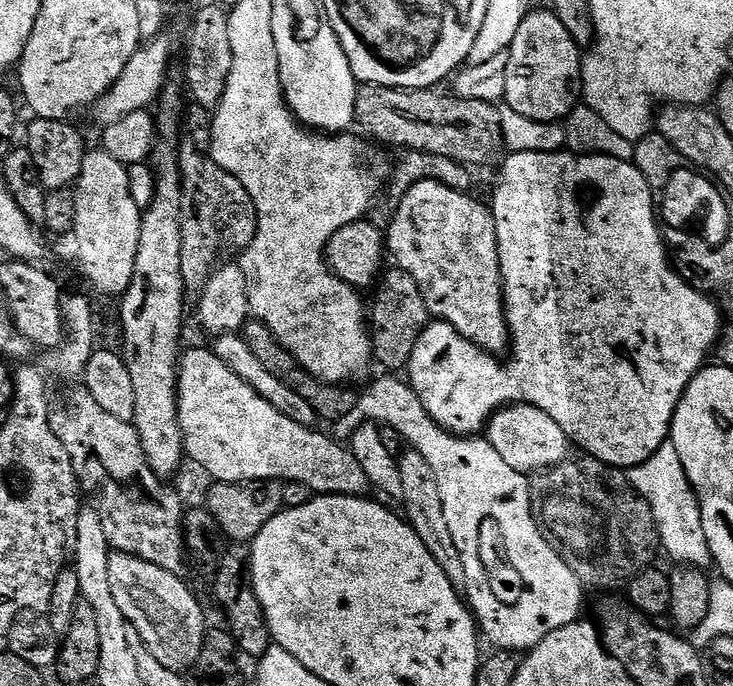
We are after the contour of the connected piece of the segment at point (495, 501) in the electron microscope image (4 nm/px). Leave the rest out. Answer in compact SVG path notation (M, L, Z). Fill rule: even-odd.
M384 374L358 396L355 415L365 416L368 420L377 420L380 424L389 424L409 449L415 450L426 458L426 463L438 477L438 490L442 494L442 514L446 516L446 526L450 526L450 535L454 538L454 546L458 546L458 554L462 554L463 591L466 603L472 609L473 616L483 639L488 640L496 650L505 652L527 653L536 648L554 630L562 630L562 626L570 626L581 619L580 610L584 604L585 585L562 562L562 558L552 549L552 543L536 524L532 516L532 489L525 473L512 469L498 455L498 450L490 446L487 438L476 436L455 436L446 431L430 414L426 414L426 406L422 406L422 398L412 385L392 374Z

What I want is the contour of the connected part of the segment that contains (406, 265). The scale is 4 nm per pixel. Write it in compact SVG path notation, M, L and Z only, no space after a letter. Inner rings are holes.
M429 178L427 180L419 180L417 184L412 184L410 190L399 197L396 213L392 216L392 221L386 227L386 252L389 257L394 259L395 267L406 270L410 274L410 278L414 278L414 282L418 282L418 290L422 290L422 298L428 307L429 317L435 318L437 321L454 326L454 330L458 334L462 334L462 338L466 338L481 353L484 352L500 352L509 347L510 337L508 334L508 319L504 316L504 283L502 282L502 274L500 273L500 255L498 254L498 238L496 237L496 223L492 217L489 205L487 203L479 204L468 192L459 192L450 186L441 184L439 179Z

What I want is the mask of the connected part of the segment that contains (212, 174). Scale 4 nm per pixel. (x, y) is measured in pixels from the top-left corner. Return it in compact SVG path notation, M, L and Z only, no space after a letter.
M189 142L179 145L180 158L180 189L182 190L182 202L180 203L180 225L182 226L182 278L184 290L188 294L199 294L206 286L206 282L212 277L218 265L225 258L232 258L235 254L242 254L254 242L256 237L256 207L246 194L246 186L234 178L218 162L214 162L207 152L199 152Z

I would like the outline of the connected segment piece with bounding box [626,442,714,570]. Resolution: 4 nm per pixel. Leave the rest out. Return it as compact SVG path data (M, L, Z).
M665 442L661 448L654 450L654 454L646 458L646 462L627 469L626 475L633 490L650 506L659 545L674 560L672 562L701 570L711 567L714 561L702 527L700 500L690 486L690 478L686 478L686 470L682 466L682 458L678 458L678 450L674 450L671 442Z

